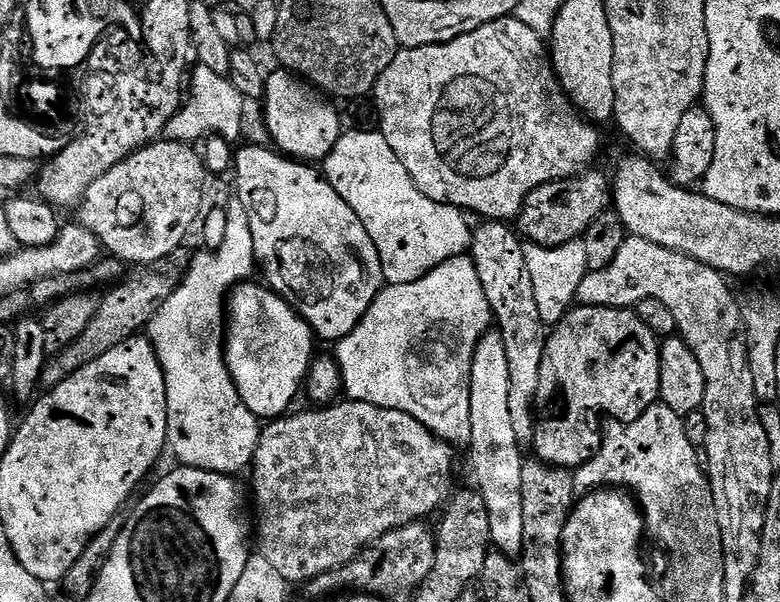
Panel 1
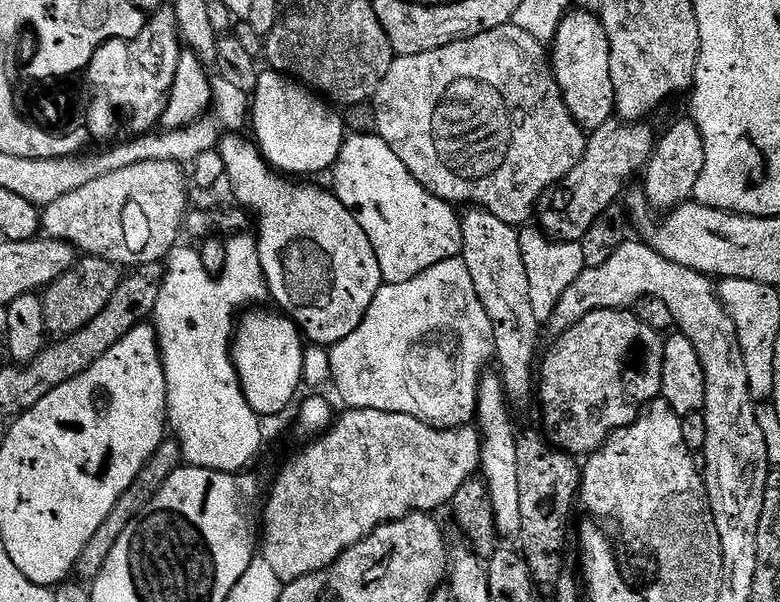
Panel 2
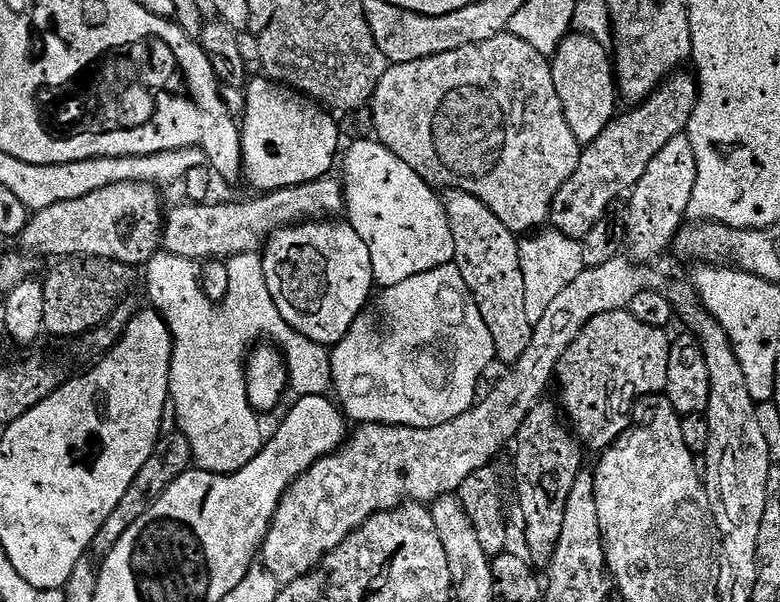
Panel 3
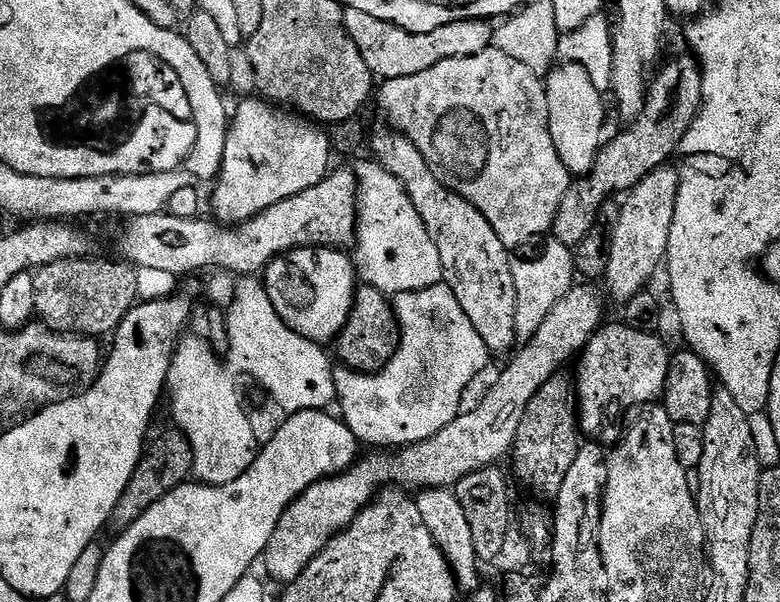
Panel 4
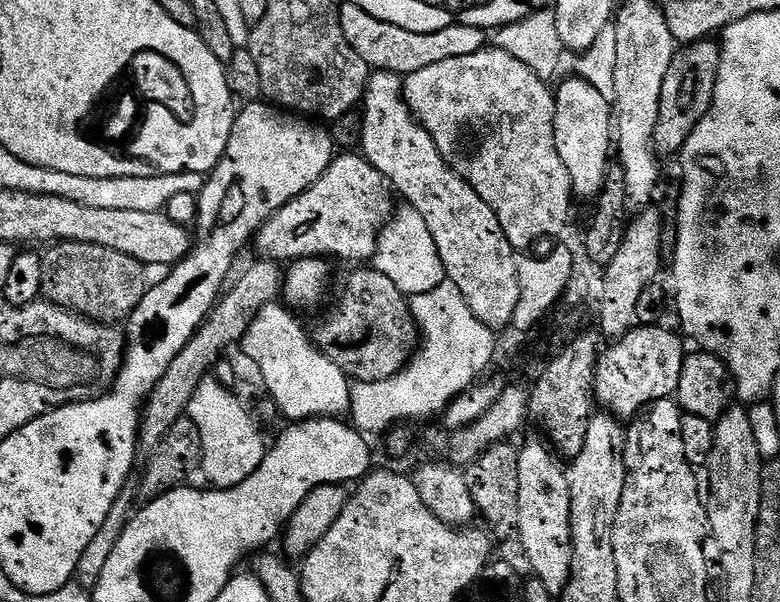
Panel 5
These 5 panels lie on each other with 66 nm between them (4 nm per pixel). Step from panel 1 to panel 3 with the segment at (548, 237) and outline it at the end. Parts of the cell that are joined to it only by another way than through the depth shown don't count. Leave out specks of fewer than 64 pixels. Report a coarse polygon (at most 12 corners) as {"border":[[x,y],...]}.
{"border":[[677,70],[581,151],[552,200],[583,241],[686,132],[700,97]]}

